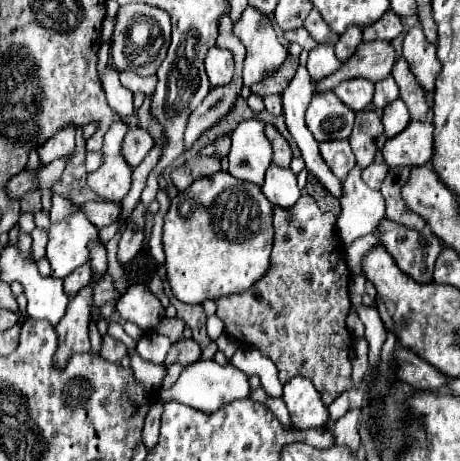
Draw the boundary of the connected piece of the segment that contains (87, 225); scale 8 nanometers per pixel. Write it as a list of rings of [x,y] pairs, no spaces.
[[[75,210],[59,222],[51,222],[47,232],[47,258],[51,262],[53,278],[65,278],[71,270],[87,264],[91,260],[89,242],[99,242],[97,228],[81,210]]]

